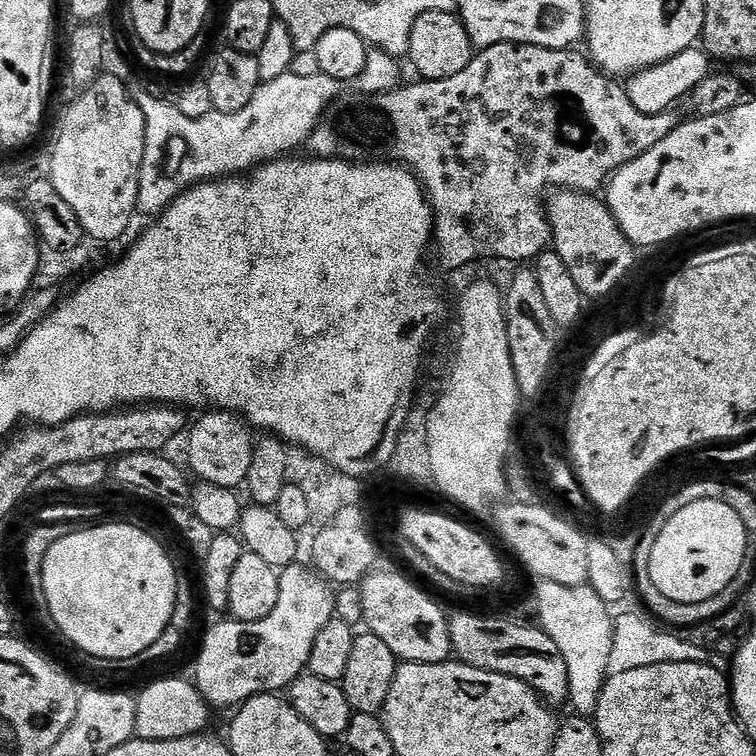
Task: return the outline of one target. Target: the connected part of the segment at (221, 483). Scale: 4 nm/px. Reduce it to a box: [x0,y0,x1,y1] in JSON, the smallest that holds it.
[187,410,254,489]

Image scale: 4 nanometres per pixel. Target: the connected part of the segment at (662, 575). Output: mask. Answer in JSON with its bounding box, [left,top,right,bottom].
[650,500,748,603]

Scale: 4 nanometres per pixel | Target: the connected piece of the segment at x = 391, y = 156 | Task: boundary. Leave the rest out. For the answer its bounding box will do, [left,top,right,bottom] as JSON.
[307,82,488,224]

